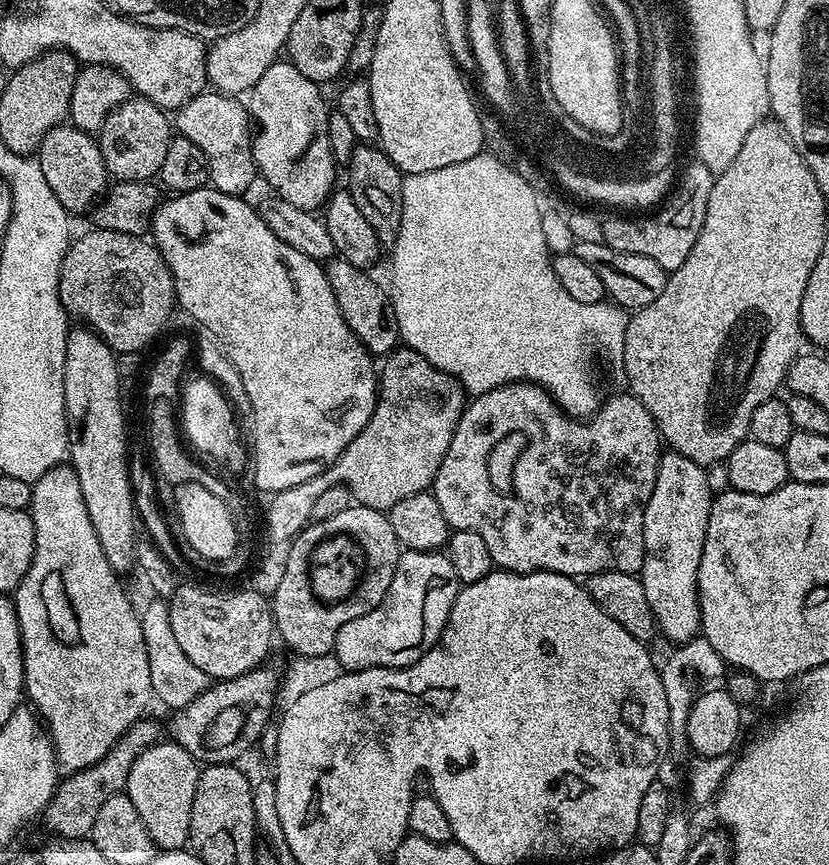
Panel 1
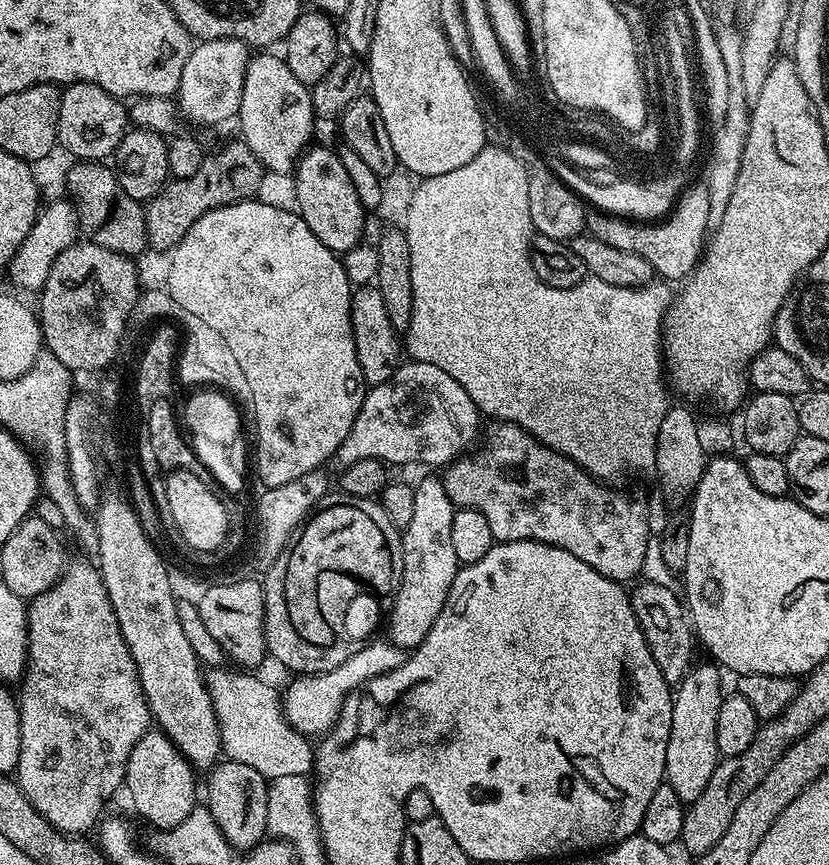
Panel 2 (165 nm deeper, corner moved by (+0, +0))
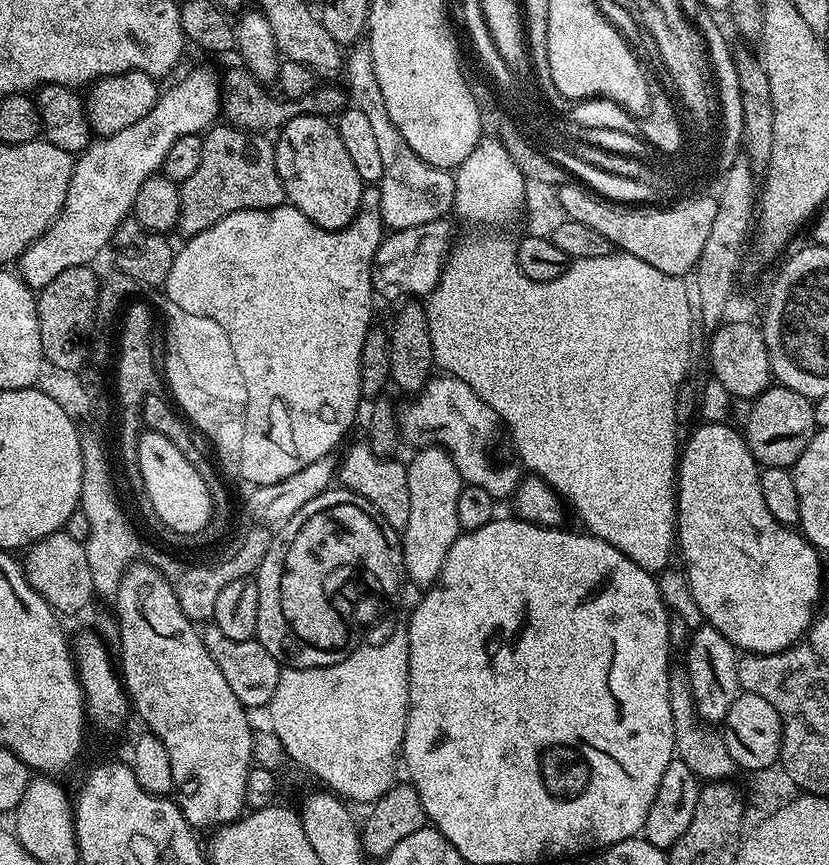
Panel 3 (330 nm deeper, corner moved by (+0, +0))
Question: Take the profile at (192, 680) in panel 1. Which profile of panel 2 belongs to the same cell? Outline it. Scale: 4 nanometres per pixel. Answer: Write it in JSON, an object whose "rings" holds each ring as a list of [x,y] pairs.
{"rings":[[[230,668],[211,669],[205,677],[205,683],[218,718],[221,753],[227,759],[252,766],[269,782],[287,775],[308,776],[313,771],[315,749],[307,737],[289,726],[284,716],[281,693],[275,685],[266,683],[259,675]]]}

